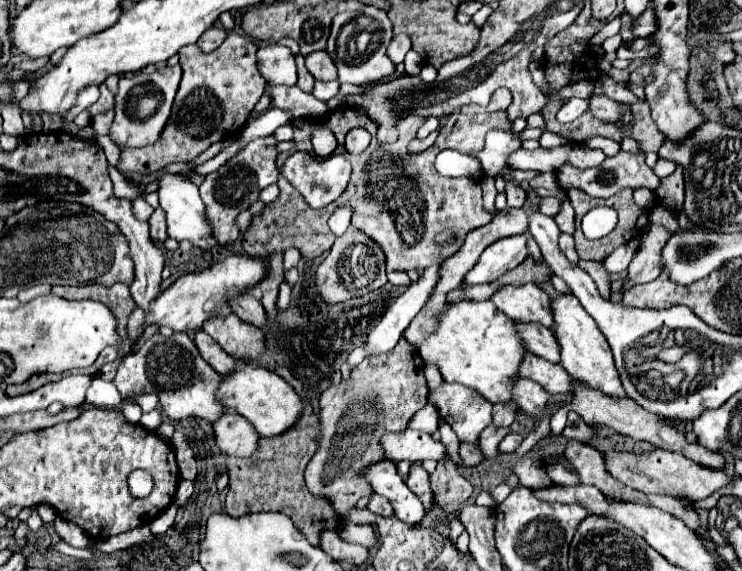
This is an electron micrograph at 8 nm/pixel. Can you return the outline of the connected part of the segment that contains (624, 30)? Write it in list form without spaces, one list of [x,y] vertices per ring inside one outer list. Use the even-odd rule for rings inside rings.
[[[623,11],[621,15],[621,31],[619,35],[623,37],[623,45],[631,45],[637,37],[633,35],[633,17],[629,17],[627,11]]]

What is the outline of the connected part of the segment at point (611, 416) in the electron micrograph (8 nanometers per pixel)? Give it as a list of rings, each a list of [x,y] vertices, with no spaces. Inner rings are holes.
[[[573,381],[573,401],[567,406],[561,408],[551,417],[550,427],[553,435],[562,434],[564,427],[566,426],[567,413],[571,410],[577,411],[585,423],[589,425],[607,425],[607,427],[613,427],[615,431],[623,433],[623,435],[629,435],[637,441],[647,441],[647,443],[653,443],[655,447],[659,449],[669,449],[669,451],[677,451],[677,453],[683,453],[685,457],[689,457],[691,461],[703,465],[703,467],[709,467],[709,469],[725,469],[725,457],[721,457],[719,453],[713,453],[709,449],[705,449],[703,445],[699,443],[689,443],[685,433],[681,429],[677,429],[677,425],[665,421],[663,417],[657,417],[649,411],[645,411],[643,407],[639,407],[633,399],[619,399],[619,397],[605,397],[603,393],[595,391],[595,389],[589,389],[587,385],[581,385],[579,381]]]

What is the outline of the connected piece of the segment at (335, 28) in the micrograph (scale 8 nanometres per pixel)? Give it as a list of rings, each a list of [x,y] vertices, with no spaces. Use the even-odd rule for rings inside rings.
[[[363,7],[359,11],[339,13],[337,17],[333,17],[331,35],[327,41],[327,53],[339,69],[339,81],[365,87],[369,83],[381,81],[383,77],[395,73],[395,65],[387,57],[387,47],[389,47],[391,39],[393,39],[393,25],[391,25],[387,13],[381,9]],[[361,31],[369,31],[369,45],[367,47],[357,47],[357,43],[355,43],[355,37]]]

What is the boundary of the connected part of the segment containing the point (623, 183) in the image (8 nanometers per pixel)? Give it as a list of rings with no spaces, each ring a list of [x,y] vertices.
[[[619,151],[613,157],[607,157],[599,167],[589,167],[589,169],[577,169],[573,165],[561,165],[561,169],[555,171],[557,177],[557,185],[561,189],[581,189],[591,197],[601,197],[601,199],[609,199],[615,193],[619,193],[621,189],[639,189],[639,187],[647,187],[651,191],[655,191],[659,187],[659,177],[645,165],[645,155],[633,155],[633,153],[625,153]]]

